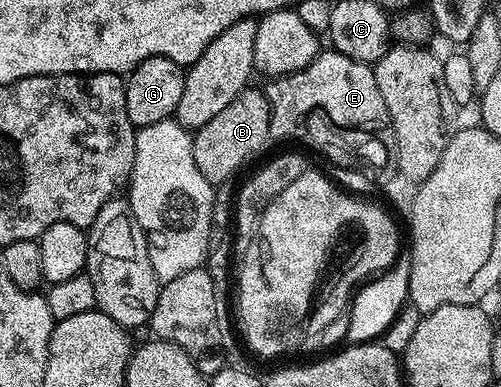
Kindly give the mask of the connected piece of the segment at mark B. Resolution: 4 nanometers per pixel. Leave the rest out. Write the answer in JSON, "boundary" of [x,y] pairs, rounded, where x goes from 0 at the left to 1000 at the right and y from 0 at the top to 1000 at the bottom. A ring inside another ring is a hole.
{"boundary":[[[489,230],[479,238],[443,292],[433,292],[425,307],[411,313],[411,323],[389,331],[383,351],[387,385],[387,426],[411,457],[411,468],[425,478],[457,470],[501,411],[511,411],[535,370],[545,367],[539,333],[543,284],[535,271],[535,253],[525,233],[503,235]]]}

